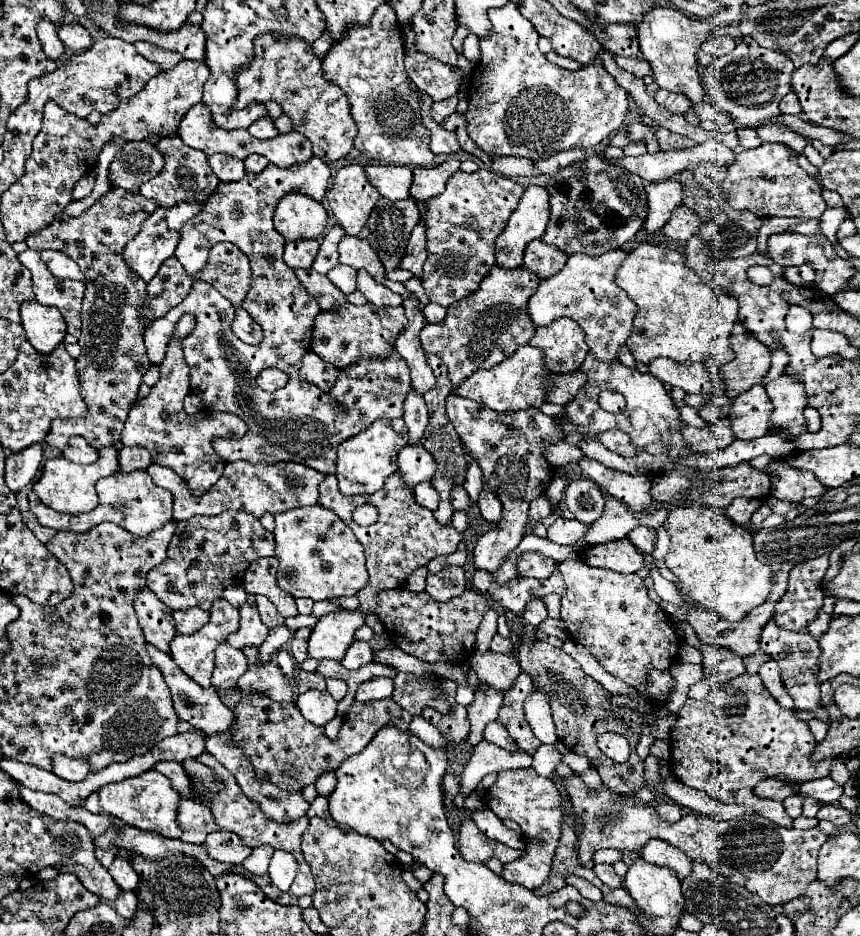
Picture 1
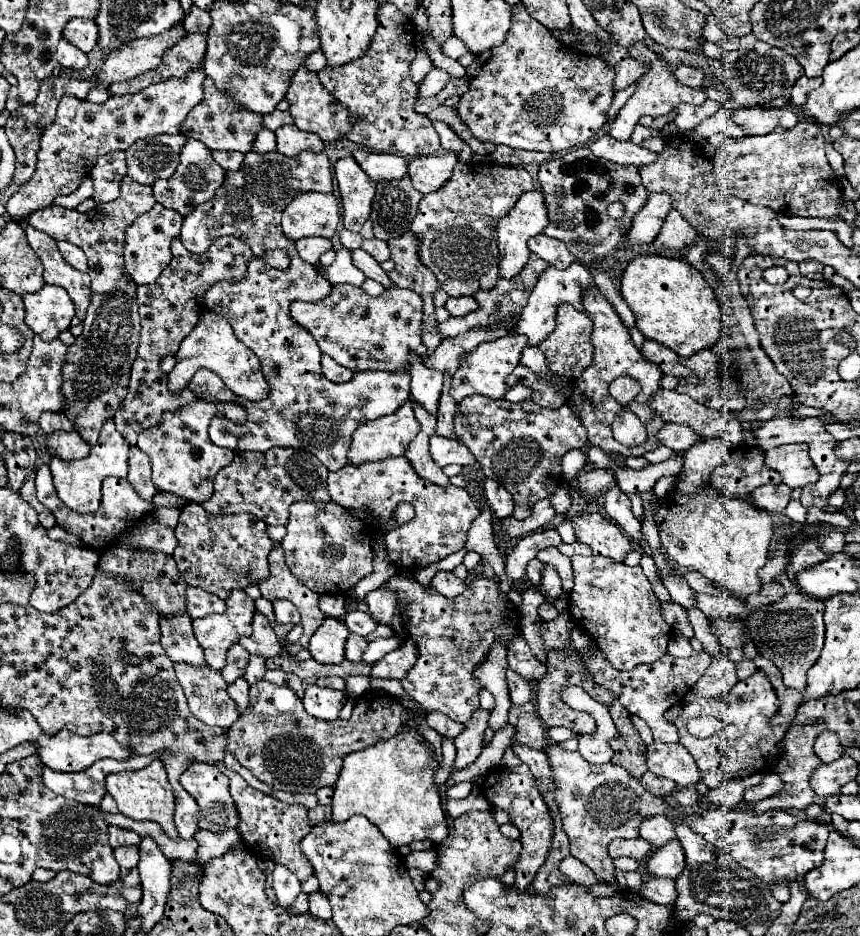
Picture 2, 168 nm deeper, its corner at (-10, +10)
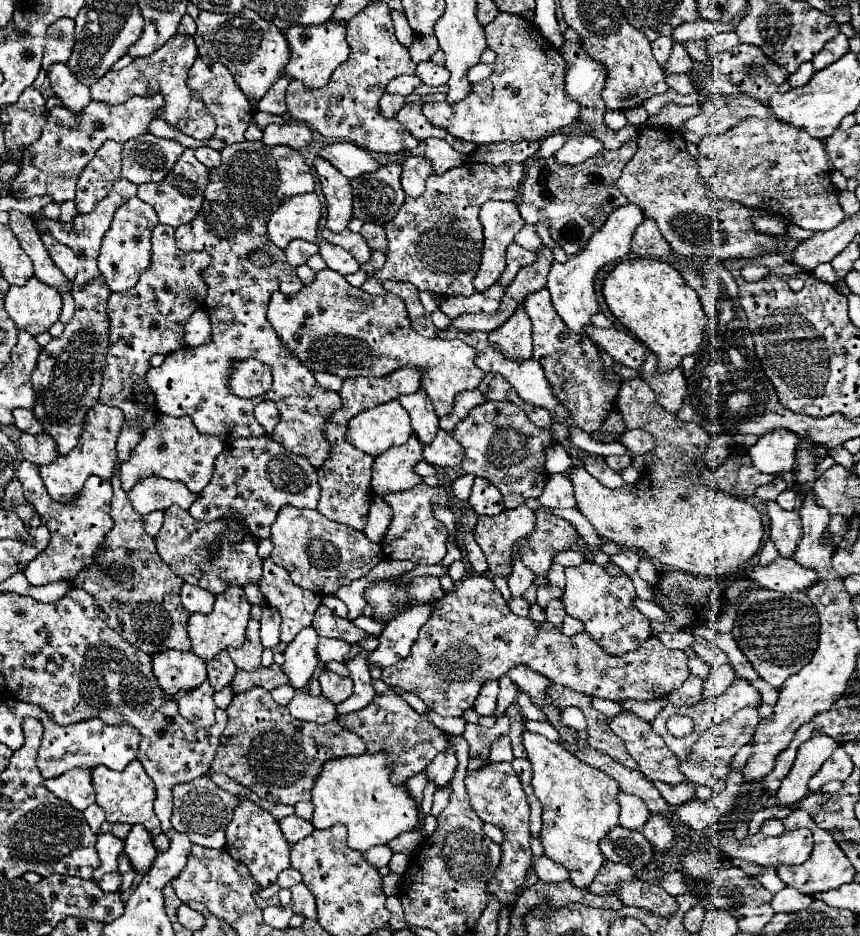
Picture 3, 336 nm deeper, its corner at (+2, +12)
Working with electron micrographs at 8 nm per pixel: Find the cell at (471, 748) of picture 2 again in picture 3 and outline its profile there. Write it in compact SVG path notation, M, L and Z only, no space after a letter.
M449 742L447 748L443 752L439 752L433 758L433 762L429 762L427 776L429 776L429 780L433 780L441 788L441 786L451 782L451 776L453 776L455 768L457 768L457 754L453 750L453 744Z

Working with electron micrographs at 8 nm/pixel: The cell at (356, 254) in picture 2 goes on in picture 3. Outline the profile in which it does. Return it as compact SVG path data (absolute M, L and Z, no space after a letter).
M321 242L319 244L319 254L323 256L323 260L327 262L327 266L331 270L337 270L341 274L353 274L361 268L361 264L357 264L357 260L345 250L345 248L339 248L339 246L333 246L329 242Z

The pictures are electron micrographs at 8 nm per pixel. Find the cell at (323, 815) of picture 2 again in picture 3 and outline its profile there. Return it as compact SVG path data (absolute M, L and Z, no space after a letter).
M291 814L291 816L281 820L281 832L285 834L285 838L291 844L305 838L305 836L309 836L313 830L315 830L315 826L309 820L305 820L305 818L297 816L297 814Z

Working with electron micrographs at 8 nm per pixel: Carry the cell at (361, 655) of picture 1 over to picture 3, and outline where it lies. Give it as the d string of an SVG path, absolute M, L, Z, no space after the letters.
M321 638L317 644L317 656L321 662L333 662L333 660L343 662L349 650L351 650L351 644L341 642L339 638Z

